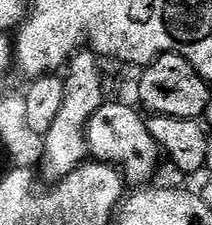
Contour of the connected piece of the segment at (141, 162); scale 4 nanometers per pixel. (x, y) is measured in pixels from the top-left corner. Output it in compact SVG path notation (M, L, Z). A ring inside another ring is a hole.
M117 100L105 101L98 112L92 114L92 119L88 125L88 152L97 162L109 162L115 166L124 176L125 183L140 182L136 184L148 184L156 174L156 165L162 162L162 155L159 146L156 145L154 136L150 136L145 115L135 106L124 106Z

